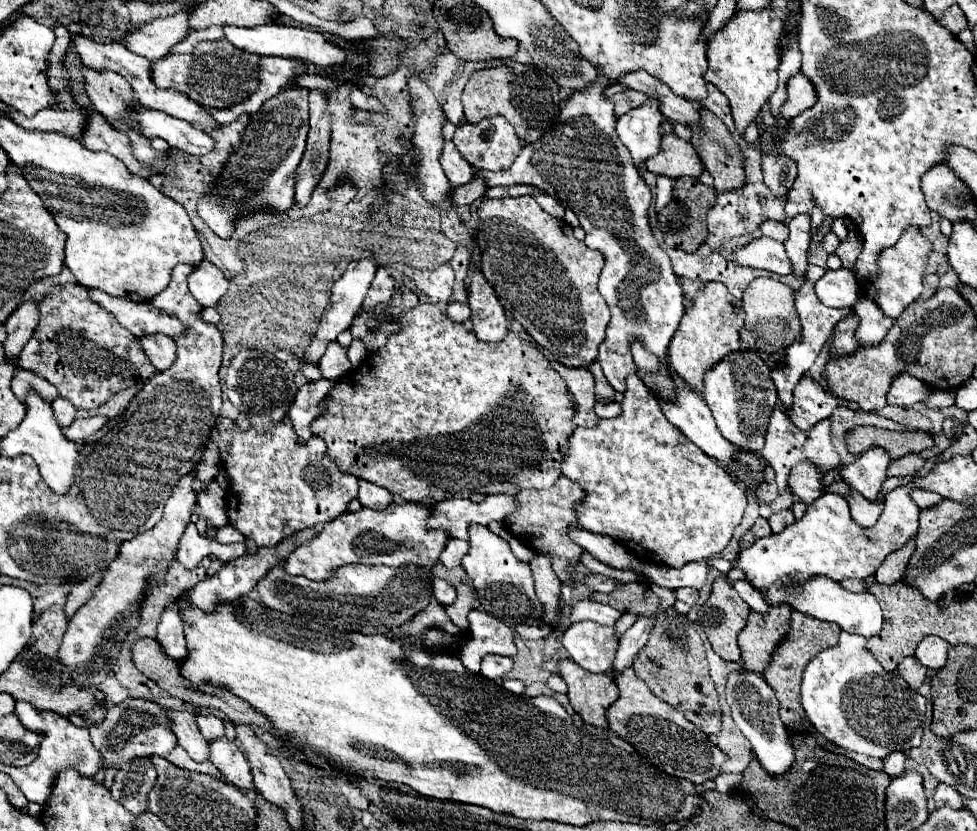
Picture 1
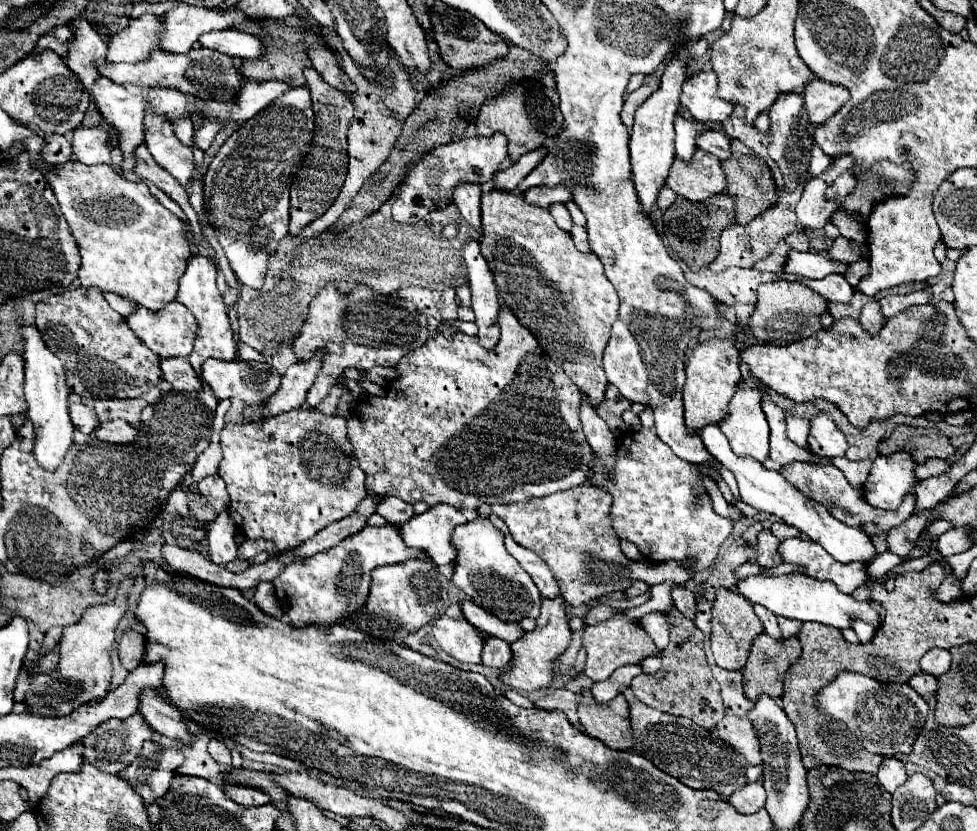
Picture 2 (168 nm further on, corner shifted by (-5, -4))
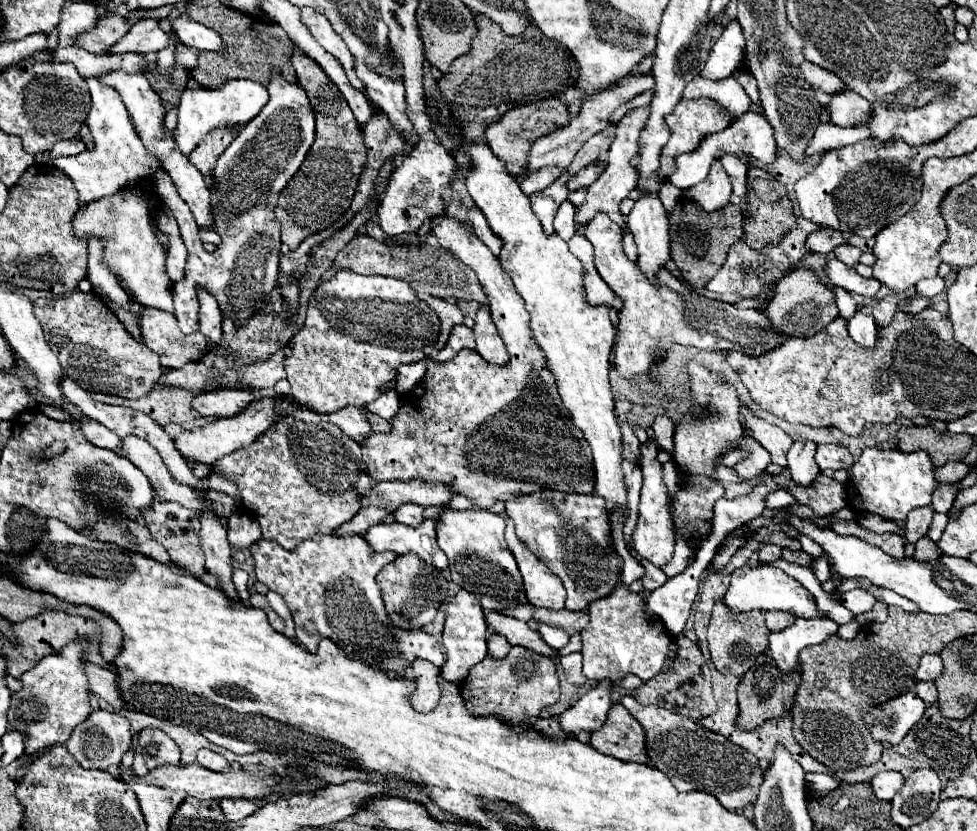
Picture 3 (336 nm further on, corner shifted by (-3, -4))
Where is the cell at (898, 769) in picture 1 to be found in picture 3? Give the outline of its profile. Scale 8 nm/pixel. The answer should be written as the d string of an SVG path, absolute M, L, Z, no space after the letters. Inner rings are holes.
M880 772L878 776L874 776L870 780L872 788L874 788L874 794L880 798L880 800L892 800L894 794L902 788L904 784L904 776L900 772Z

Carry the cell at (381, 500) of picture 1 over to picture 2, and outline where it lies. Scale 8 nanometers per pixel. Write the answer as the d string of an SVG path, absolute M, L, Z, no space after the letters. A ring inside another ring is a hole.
M384 496L384 504L380 504L378 514L384 516L390 524L400 526L404 522L408 522L414 516L414 508L412 504L396 498L396 496Z

